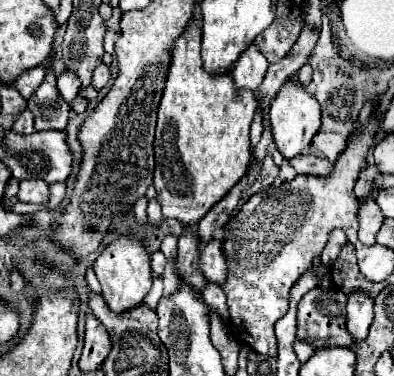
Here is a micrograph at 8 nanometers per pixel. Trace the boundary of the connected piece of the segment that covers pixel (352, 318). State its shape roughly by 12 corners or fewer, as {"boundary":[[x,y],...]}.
{"boundary":[[366,294],[348,298],[346,328],[360,344],[372,324],[374,302]]}

